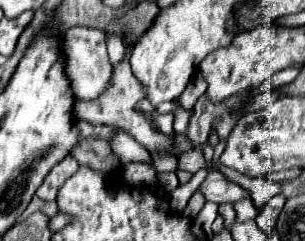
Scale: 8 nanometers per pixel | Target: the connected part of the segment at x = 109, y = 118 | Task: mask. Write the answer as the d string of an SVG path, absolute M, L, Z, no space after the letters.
M128 43L124 47L126 47L124 59L114 65L112 85L108 85L108 89L100 97L96 97L96 101L78 101L78 97L76 97L76 101L74 101L74 113L76 113L76 117L86 119L90 123L104 123L104 125L110 125L110 127L122 127L124 131L128 131L130 135L134 135L134 139L140 141L148 151L172 151L172 147L170 147L172 139L168 135L152 131L150 121L146 119L146 115L142 111L136 111L138 101L144 99L144 85L140 85L140 81L136 81L132 69L130 69L130 61L128 59L132 55L134 45Z

